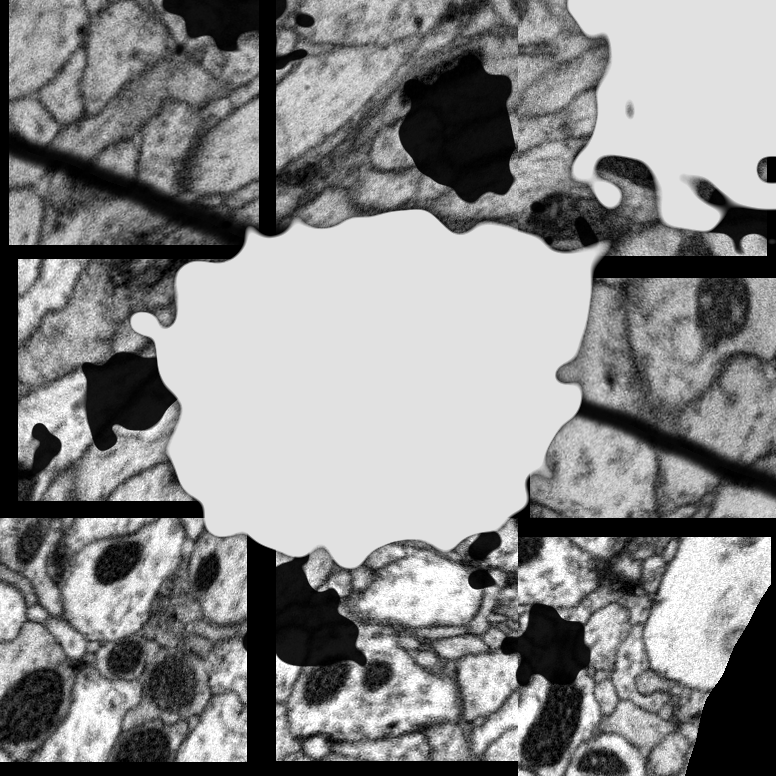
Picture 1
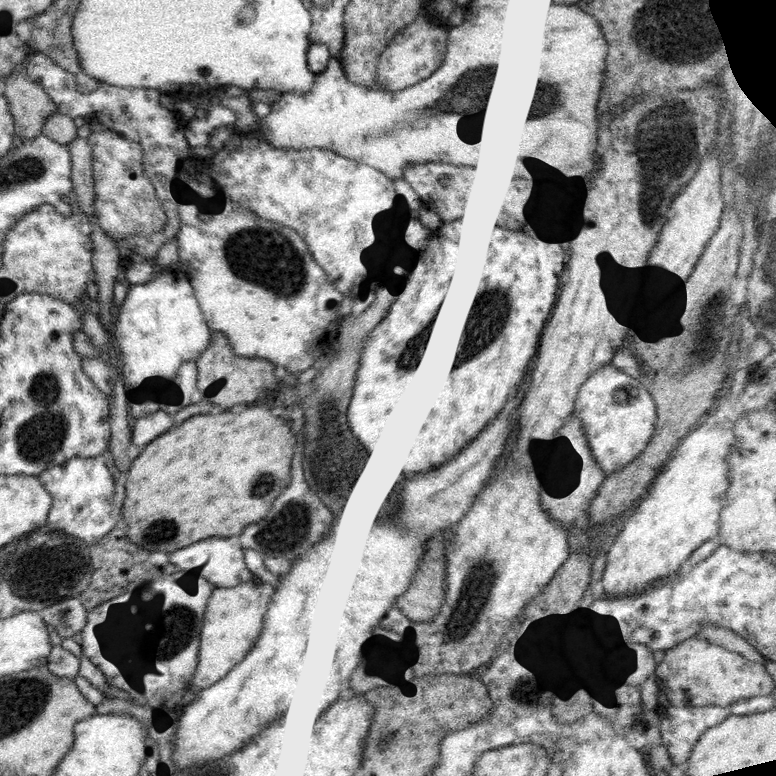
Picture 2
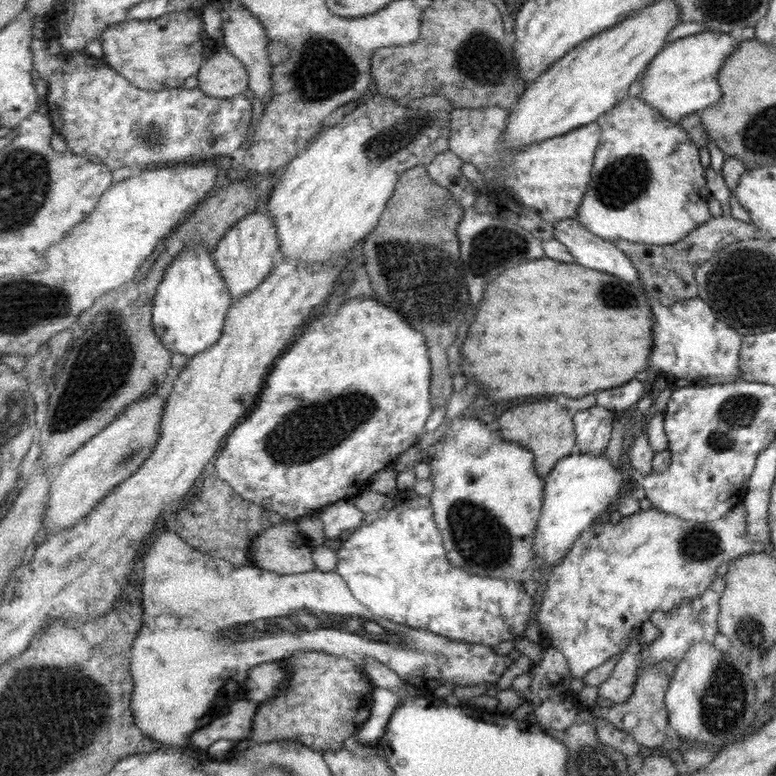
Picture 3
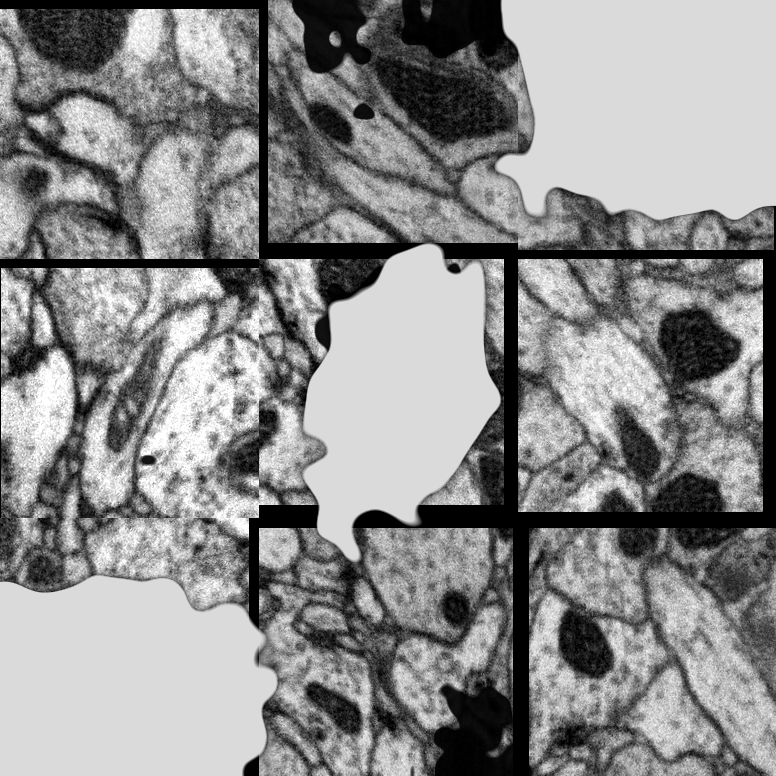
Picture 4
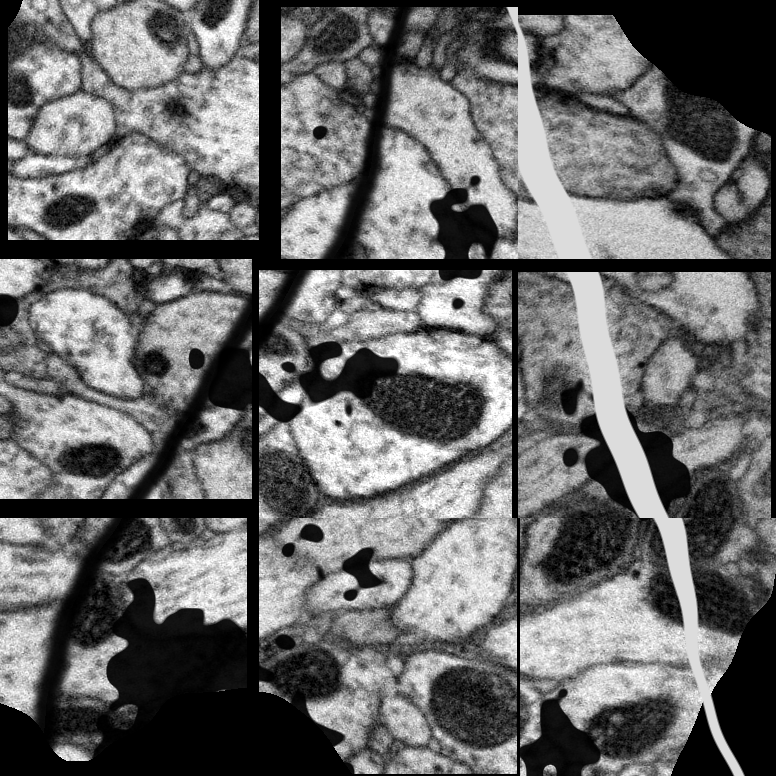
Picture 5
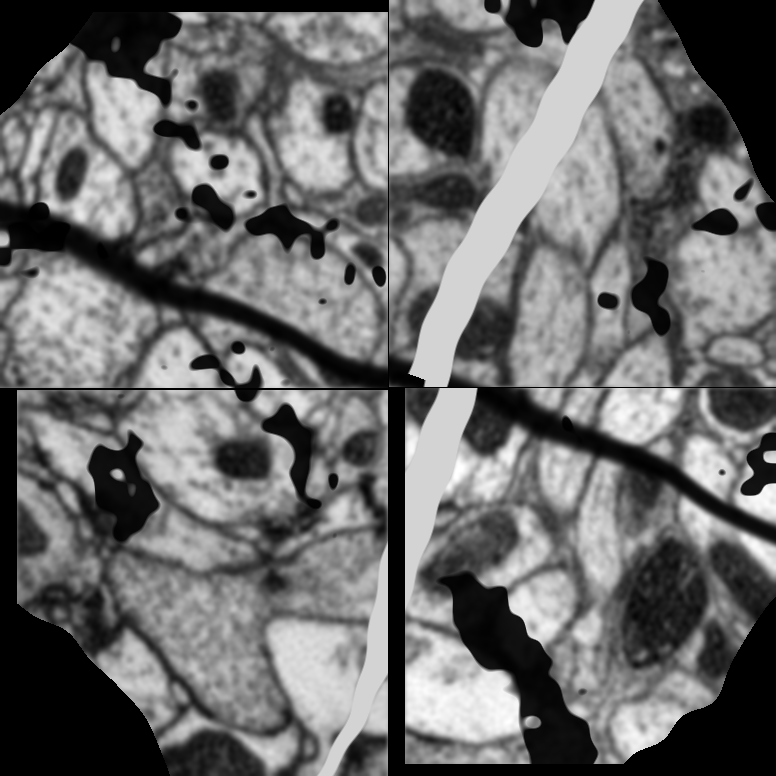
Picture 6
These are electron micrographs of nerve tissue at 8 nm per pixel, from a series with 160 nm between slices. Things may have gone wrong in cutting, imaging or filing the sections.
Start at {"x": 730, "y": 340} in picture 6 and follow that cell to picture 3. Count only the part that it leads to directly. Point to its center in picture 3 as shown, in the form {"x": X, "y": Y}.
{"x": 224, "y": 75}

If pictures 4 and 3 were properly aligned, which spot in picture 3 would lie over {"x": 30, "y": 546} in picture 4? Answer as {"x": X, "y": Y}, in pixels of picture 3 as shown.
{"x": 588, "y": 726}

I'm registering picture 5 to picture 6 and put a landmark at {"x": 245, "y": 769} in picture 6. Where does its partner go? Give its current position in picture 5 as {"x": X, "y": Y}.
{"x": 708, "y": 144}

